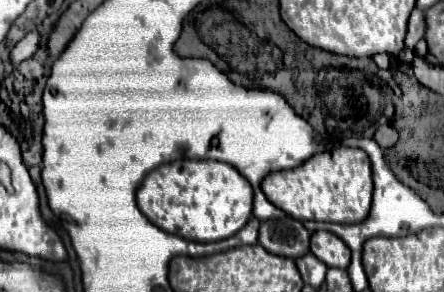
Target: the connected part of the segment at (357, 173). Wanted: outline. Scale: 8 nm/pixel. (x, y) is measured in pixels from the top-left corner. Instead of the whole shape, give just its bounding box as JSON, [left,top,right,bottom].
[261,146,373,224]

